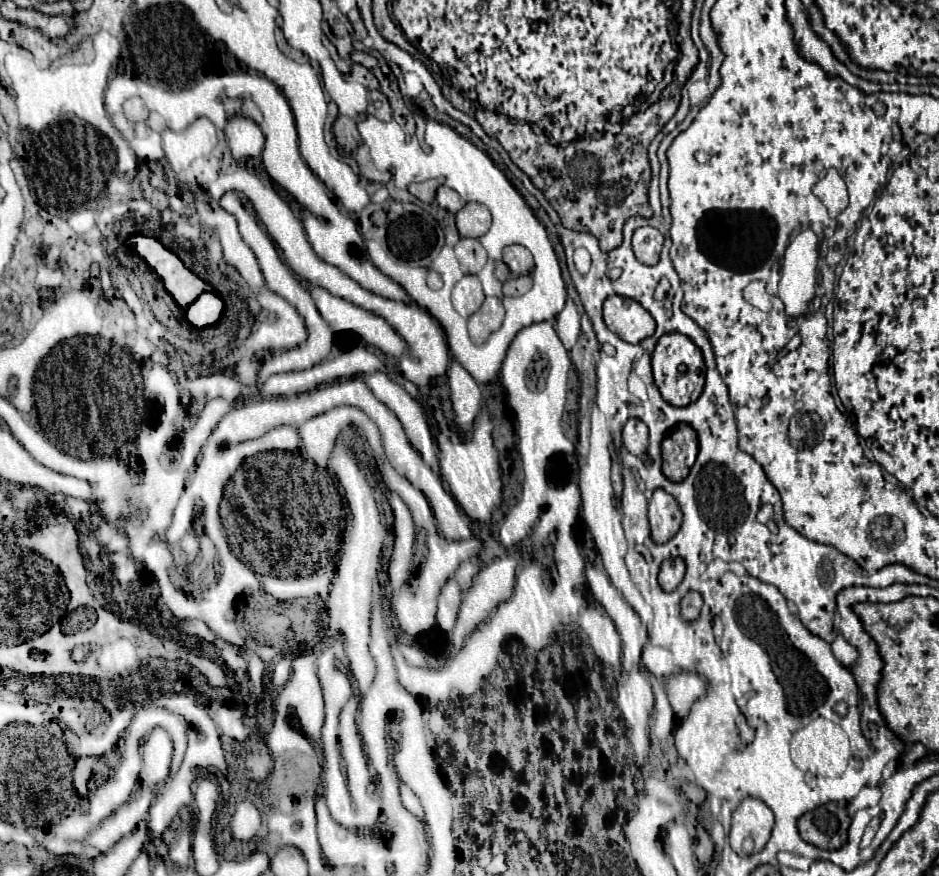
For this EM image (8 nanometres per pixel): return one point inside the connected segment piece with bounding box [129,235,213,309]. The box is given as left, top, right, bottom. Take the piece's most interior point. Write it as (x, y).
(185, 286)

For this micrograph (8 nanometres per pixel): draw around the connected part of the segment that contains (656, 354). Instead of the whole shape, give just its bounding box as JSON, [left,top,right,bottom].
[651,333,705,405]

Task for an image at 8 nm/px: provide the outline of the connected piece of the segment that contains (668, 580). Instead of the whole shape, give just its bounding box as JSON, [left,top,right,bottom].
[659,557,685,591]

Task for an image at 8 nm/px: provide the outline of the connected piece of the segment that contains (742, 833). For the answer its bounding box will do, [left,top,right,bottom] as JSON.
[729,797,773,855]

